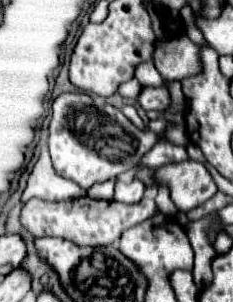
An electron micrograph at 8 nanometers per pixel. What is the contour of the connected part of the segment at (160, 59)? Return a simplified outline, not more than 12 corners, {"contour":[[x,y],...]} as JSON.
{"contour":[[162,37],[154,63],[164,85],[202,73],[200,47]]}

